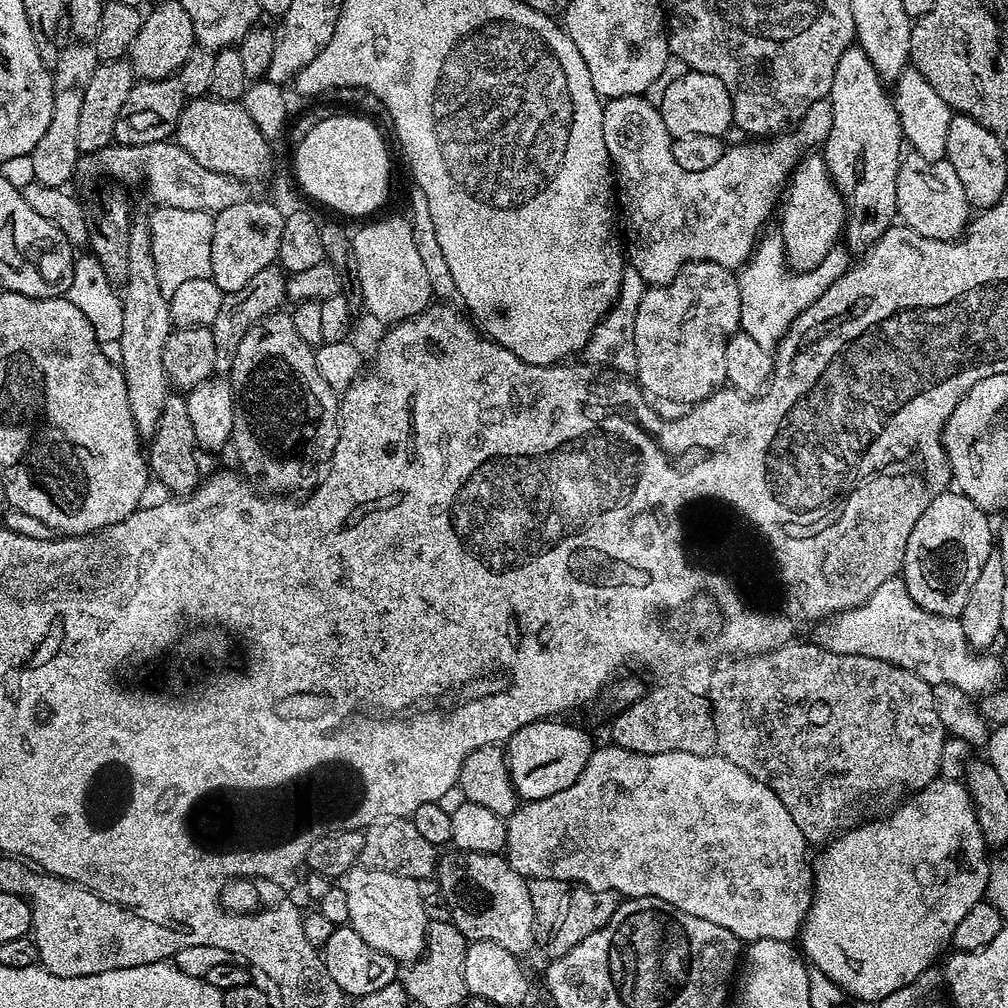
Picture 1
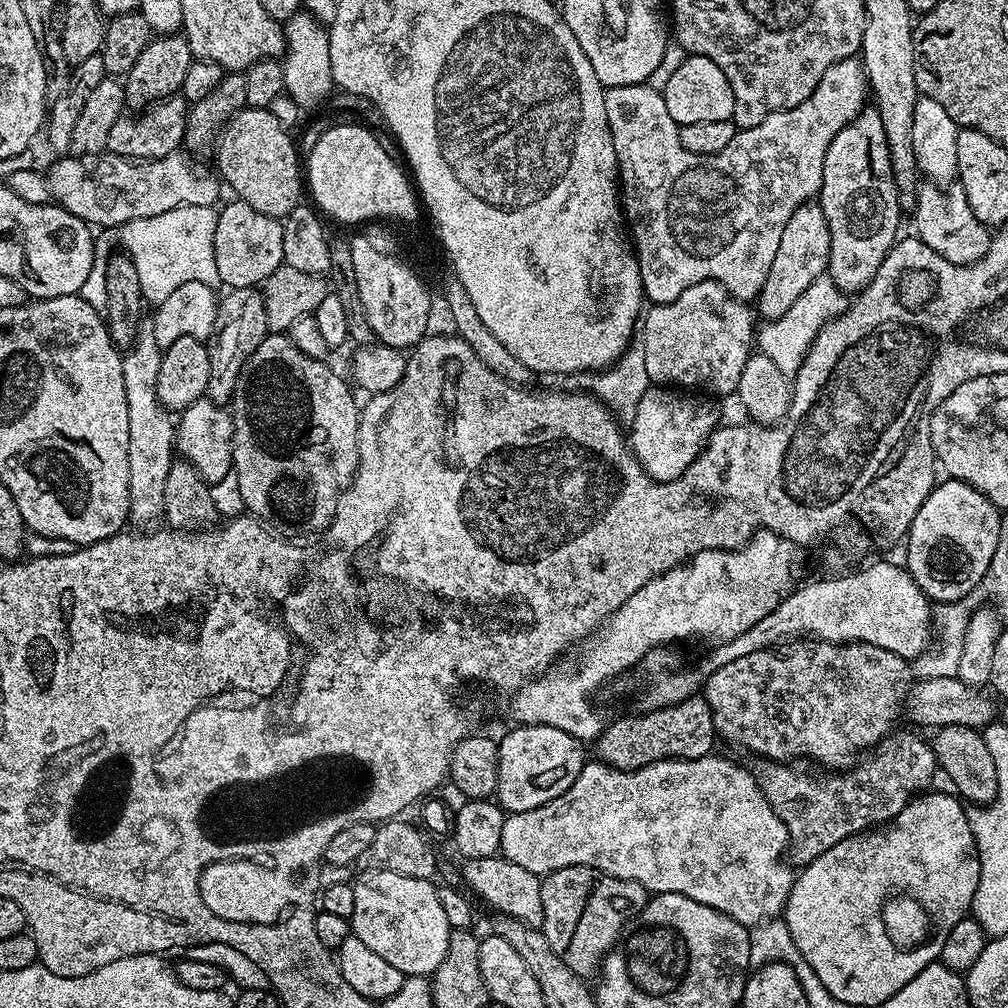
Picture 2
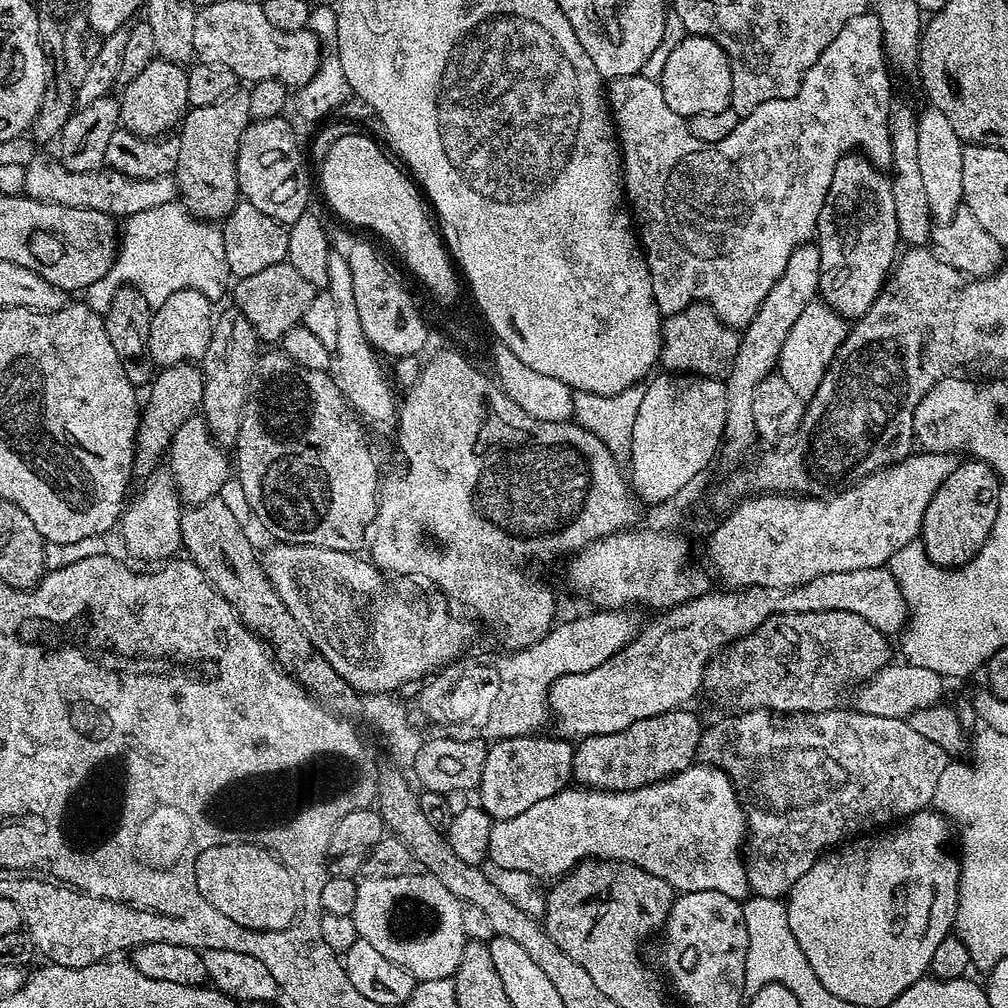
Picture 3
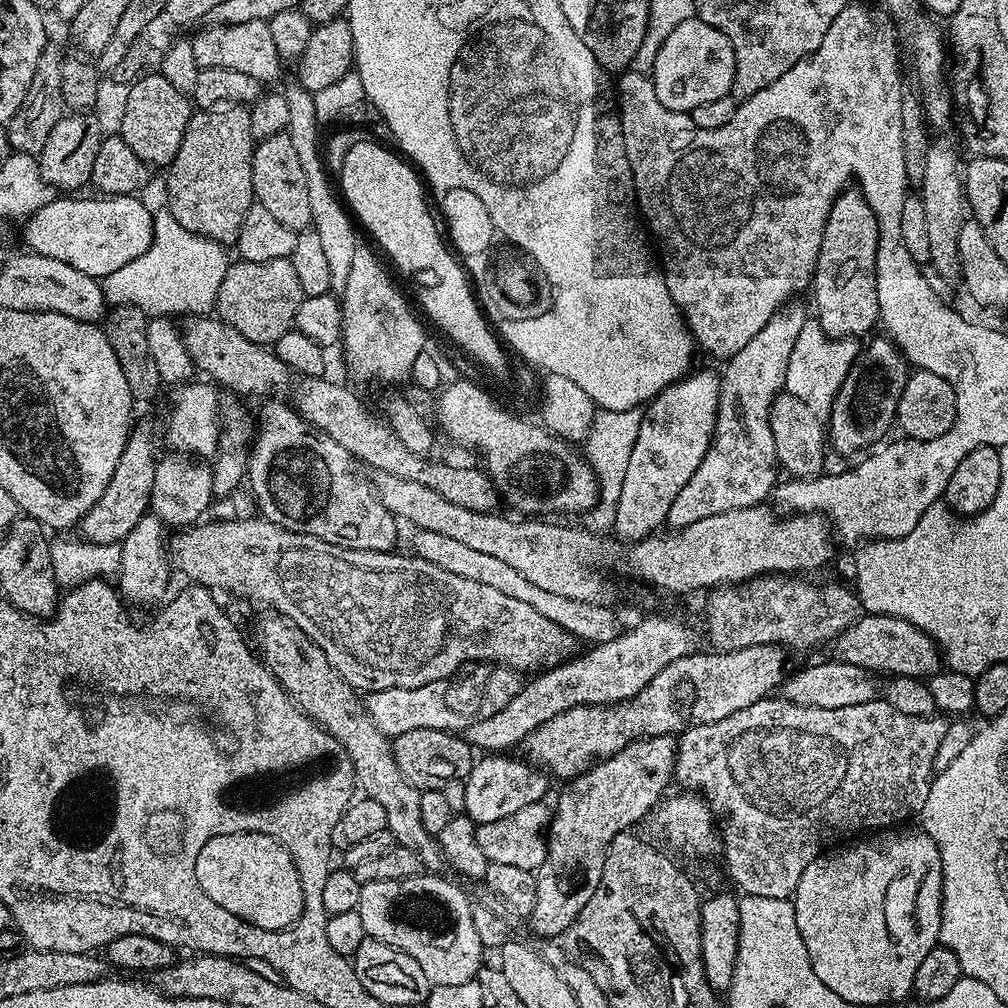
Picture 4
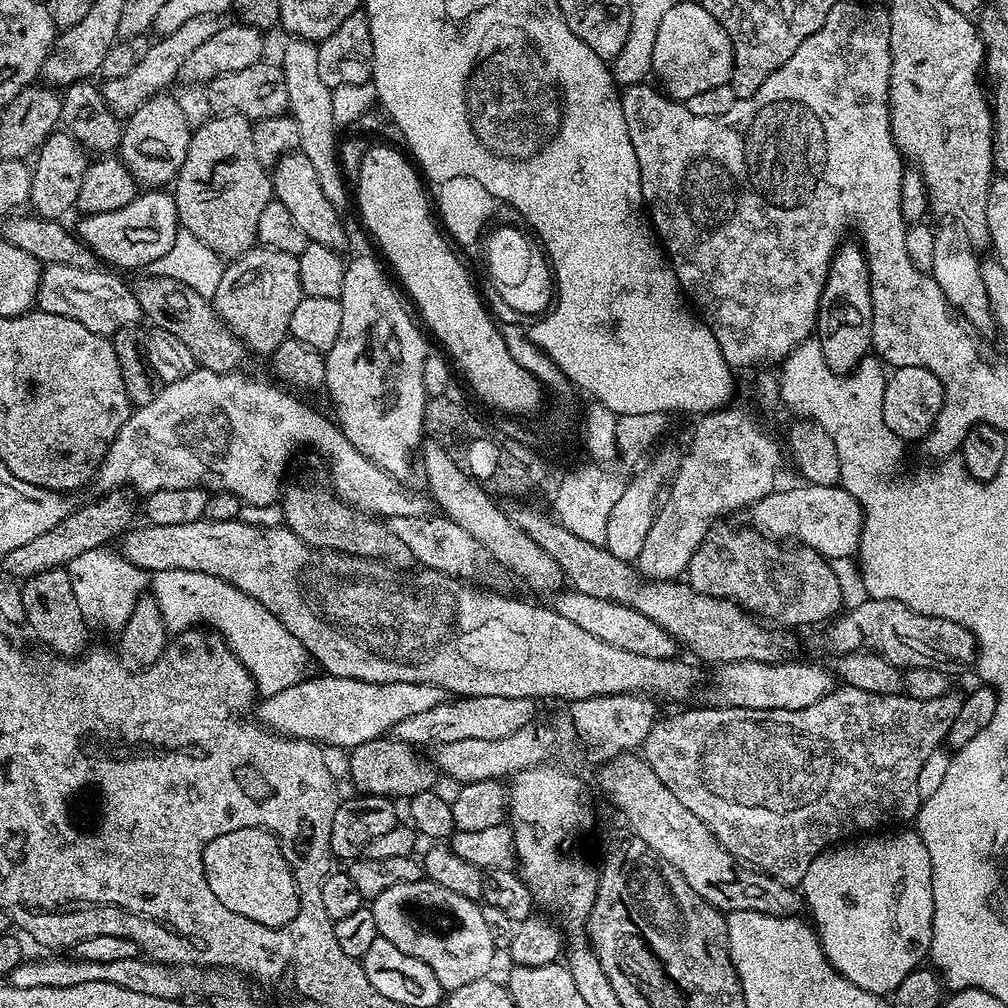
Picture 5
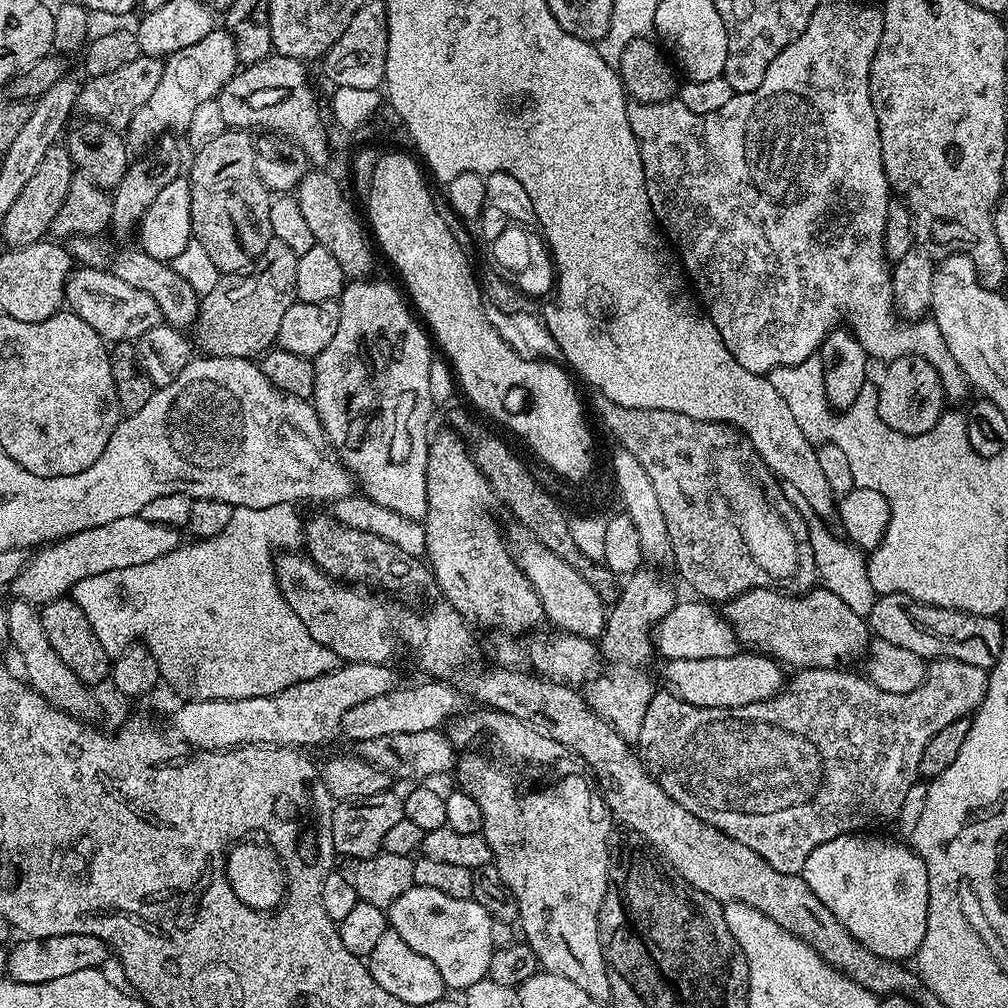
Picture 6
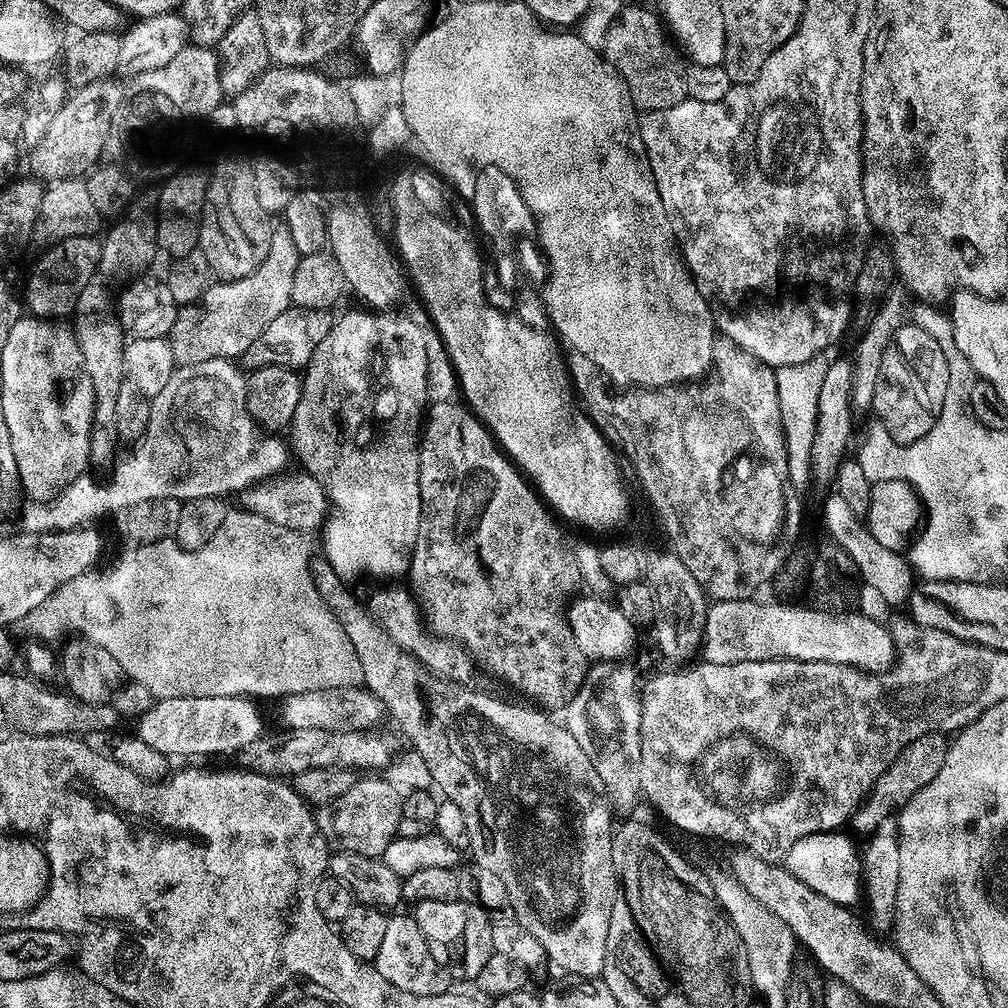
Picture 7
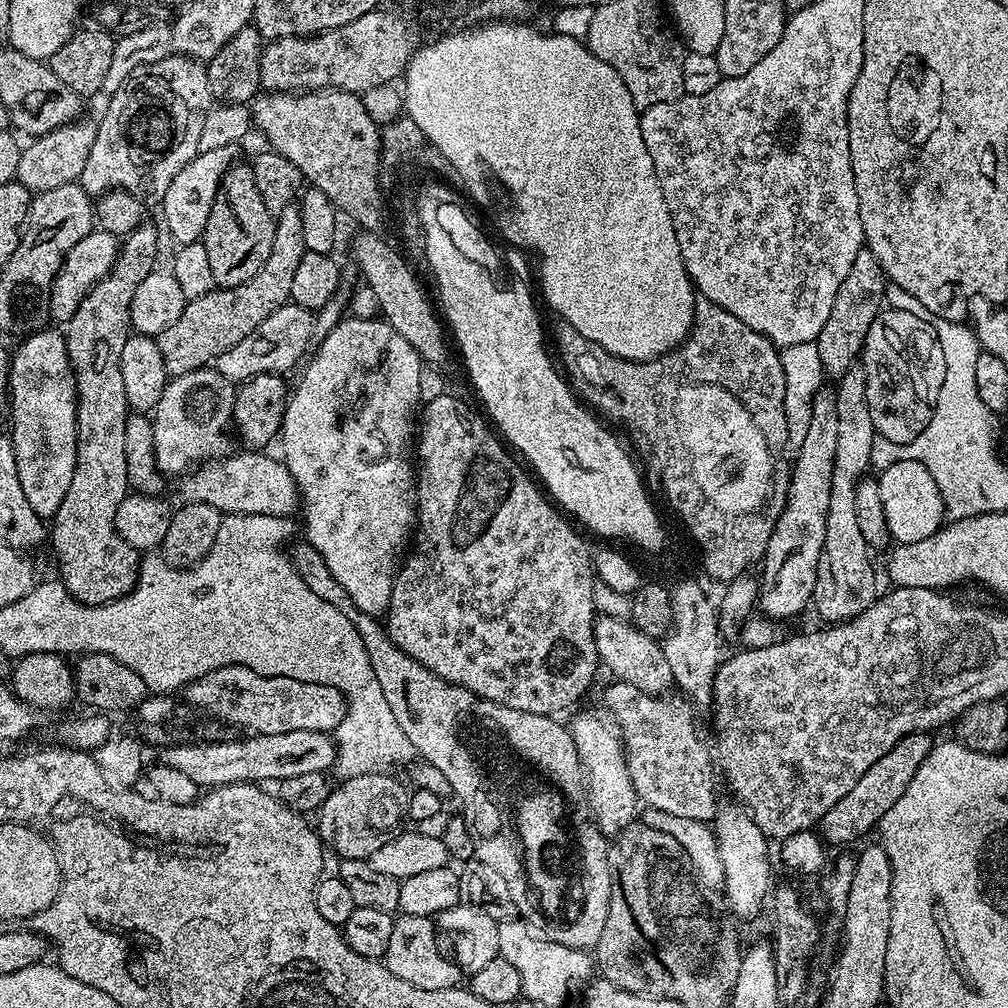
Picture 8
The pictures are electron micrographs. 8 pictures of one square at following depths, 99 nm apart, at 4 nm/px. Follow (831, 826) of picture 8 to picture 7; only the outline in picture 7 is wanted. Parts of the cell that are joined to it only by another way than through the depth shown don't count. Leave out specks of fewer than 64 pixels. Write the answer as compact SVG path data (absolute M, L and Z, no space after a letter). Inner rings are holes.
M931 732L906 745L903 752L893 760L892 765L877 778L875 784L872 785L872 791L864 797L860 807L853 812L850 821L851 831L872 834L880 822L903 808L914 793L922 790L922 786L926 786L926 782L930 782L934 774L938 774L948 753L949 743L947 735Z

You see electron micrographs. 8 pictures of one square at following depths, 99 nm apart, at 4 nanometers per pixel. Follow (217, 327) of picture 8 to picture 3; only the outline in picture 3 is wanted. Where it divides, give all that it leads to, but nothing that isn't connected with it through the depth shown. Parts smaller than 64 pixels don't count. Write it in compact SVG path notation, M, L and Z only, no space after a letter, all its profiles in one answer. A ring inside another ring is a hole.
M287 262L270 266L258 274L241 276L235 281L234 292L235 288L235 307L239 308L242 314L246 314L246 318L250 318L250 326L254 326L256 335L264 342L283 341L286 330L303 321L306 310L310 307L310 302L314 302L318 291Z

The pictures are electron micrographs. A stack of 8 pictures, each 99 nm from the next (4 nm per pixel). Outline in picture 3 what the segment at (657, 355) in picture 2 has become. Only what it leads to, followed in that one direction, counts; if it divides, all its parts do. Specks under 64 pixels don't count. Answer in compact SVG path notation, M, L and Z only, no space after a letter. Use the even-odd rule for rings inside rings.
M693 302L680 312L663 321L664 346L660 350L659 363L673 374L723 377L738 354L741 333L723 324L714 310L703 302Z

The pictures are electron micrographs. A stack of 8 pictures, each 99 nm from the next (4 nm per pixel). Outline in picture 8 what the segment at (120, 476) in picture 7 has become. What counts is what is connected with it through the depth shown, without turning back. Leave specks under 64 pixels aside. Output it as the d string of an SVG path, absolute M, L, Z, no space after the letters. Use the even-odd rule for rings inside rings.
M212 366L169 379L162 398L156 403L152 420L156 464L161 472L184 474L209 460L229 455L236 390L237 385Z

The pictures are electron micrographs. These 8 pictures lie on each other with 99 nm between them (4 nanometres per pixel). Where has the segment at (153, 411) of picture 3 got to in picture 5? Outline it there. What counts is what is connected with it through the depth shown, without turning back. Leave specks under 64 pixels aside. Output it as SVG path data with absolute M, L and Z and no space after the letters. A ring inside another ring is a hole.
M124 490L105 491L98 500L84 504L69 512L66 518L58 522L46 534L38 534L38 538L30 538L18 550L10 550L10 554L2 557L4 572L12 580L23 582L29 580L34 574L42 574L46 570L65 567L78 554L86 554L86 550L94 550L111 545L111 540L119 541L124 533L133 527L132 515L137 515L138 508L132 505L132 500Z

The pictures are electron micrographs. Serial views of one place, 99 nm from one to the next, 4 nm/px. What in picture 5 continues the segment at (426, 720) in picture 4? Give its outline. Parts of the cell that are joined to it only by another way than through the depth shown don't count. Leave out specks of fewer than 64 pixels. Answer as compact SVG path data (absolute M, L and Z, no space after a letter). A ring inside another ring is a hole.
M319 674L313 680L302 678L294 686L286 686L286 690L278 690L278 694L265 696L255 705L255 719L263 727L281 735L292 736L295 740L311 740L321 746L333 744L336 748L351 750L362 742L381 739L391 733L395 724L408 718L410 714L422 714L422 710L430 710L441 703L442 692L437 685L422 682L362 682L358 678L342 678Z

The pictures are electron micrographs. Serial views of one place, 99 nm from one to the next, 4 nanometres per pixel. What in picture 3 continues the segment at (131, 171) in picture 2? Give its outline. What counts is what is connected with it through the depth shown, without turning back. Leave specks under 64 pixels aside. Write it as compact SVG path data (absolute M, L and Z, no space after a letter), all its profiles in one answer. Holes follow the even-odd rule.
M37 154L30 158L30 162L24 165L24 191L23 195L32 200L38 200L42 203L54 203L58 206L80 207L86 210L98 210L102 214L113 218L127 218L134 214L142 214L142 210L154 210L154 206L171 204L177 199L176 181L172 176L163 176L162 178L130 178L118 170L110 167L95 168L94 170L66 170L66 166L60 163L59 159L43 154Z

